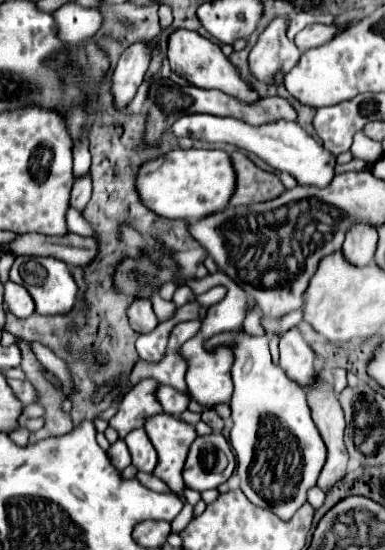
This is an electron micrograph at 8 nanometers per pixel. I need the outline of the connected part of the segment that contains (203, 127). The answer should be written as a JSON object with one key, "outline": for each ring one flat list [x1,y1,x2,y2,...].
{"outline":[[183,115,179,117,173,125,171,131,177,137,193,137,199,141,223,141,231,143,239,149,245,149,249,153,255,153,259,159,263,159,267,165,273,169,285,171,297,179,299,185,317,185,325,187,333,179,333,169,335,169,335,155,331,155,323,145,319,145,311,135,307,135,297,123,287,123,287,121,277,121,273,125,261,125,261,127,251,127,245,125,243,121,229,119,229,117,213,117,213,115]]}

